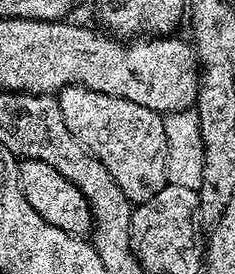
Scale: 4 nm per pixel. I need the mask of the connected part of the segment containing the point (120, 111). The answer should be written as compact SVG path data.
M66 87L56 95L60 109L64 113L64 125L85 145L101 163L106 166L108 173L124 189L124 193L130 198L131 204L137 205L156 197L160 189L164 189L168 182L166 166L168 165L168 137L164 133L162 124L163 116L152 109L144 109L144 105L136 105L132 101L124 101L120 97L105 95L99 91L93 91L87 87Z

